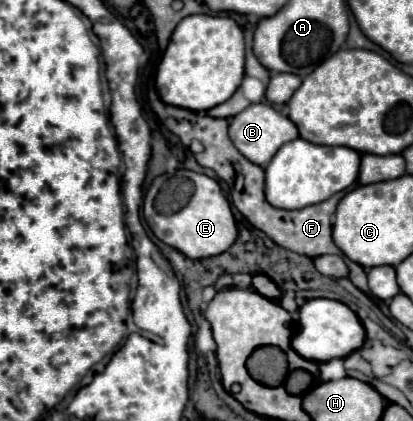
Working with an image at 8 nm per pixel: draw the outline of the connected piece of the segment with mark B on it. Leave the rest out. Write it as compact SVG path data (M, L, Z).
M250 104L246 110L236 114L234 118L230 118L232 144L244 158L248 158L250 162L254 162L258 166L266 166L282 144L296 140L296 138L298 138L298 132L296 132L296 126L292 124L292 120L288 120L286 116L276 112L270 104Z

